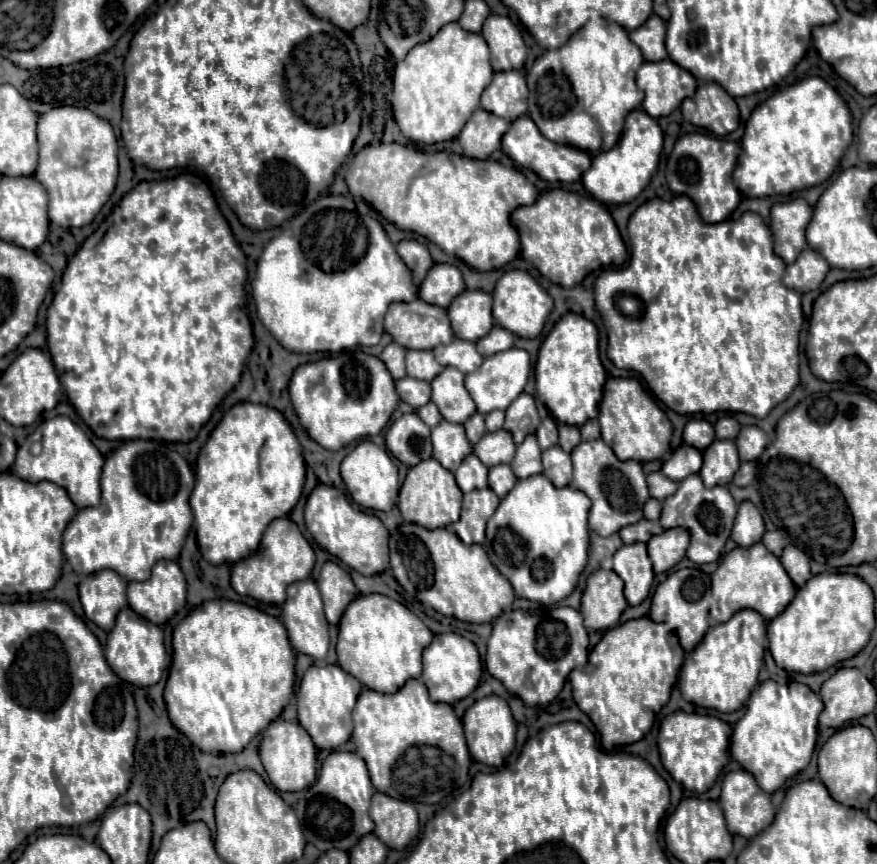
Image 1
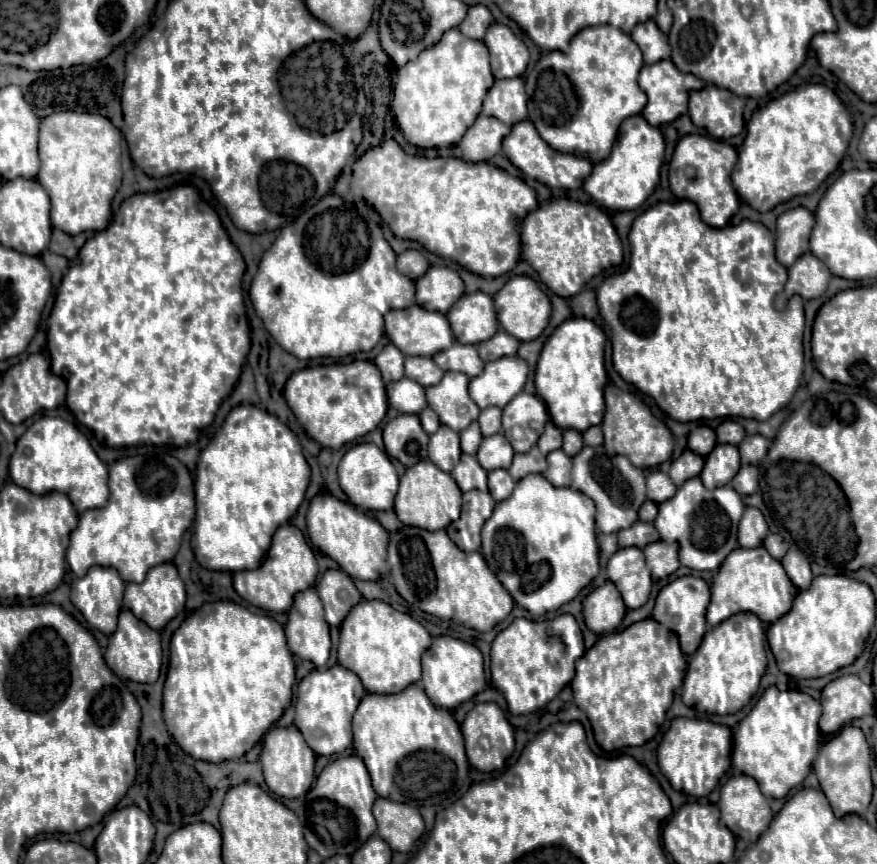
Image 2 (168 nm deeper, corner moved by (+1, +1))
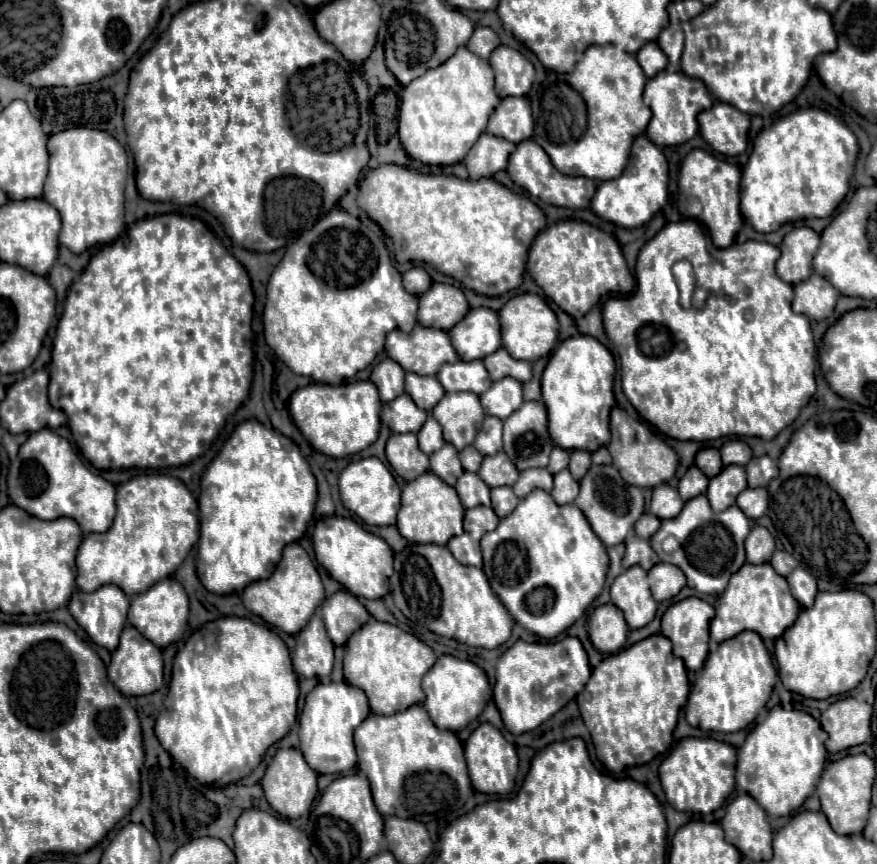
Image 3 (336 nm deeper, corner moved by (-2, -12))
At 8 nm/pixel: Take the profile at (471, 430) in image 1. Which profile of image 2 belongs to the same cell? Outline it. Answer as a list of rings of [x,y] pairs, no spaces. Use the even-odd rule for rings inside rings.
[[[471,422],[465,430],[461,430],[461,450],[467,454],[475,454],[477,446],[481,444],[481,430],[477,426],[477,422]]]

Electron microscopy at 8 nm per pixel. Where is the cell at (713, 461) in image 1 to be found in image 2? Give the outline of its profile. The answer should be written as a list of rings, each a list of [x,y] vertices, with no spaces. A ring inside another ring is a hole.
[[[717,444],[709,456],[705,456],[705,468],[701,472],[701,480],[705,488],[713,490],[717,486],[725,486],[739,470],[739,450],[737,446]]]

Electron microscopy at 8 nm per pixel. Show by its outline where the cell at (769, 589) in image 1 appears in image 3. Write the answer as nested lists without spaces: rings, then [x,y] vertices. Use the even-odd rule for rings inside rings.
[[[744,563],[744,567],[732,575],[728,587],[718,597],[716,617],[710,623],[710,639],[722,643],[724,639],[736,637],[740,631],[756,631],[764,641],[780,639],[780,635],[796,621],[798,613],[800,603],[796,603],[786,579],[778,575],[770,563]]]

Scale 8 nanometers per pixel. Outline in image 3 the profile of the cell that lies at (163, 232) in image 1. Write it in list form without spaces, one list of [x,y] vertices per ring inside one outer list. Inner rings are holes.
[[[174,213],[142,219],[134,223],[126,235],[116,239],[116,243],[102,247],[90,259],[80,279],[68,289],[68,297],[64,301],[64,311],[58,321],[56,339],[52,347],[52,369],[48,369],[48,397],[52,407],[66,413],[68,425],[78,443],[76,445],[81,455],[92,463],[92,467],[100,471],[164,469],[188,465],[190,461],[202,455],[202,451],[216,439],[218,431],[224,427],[226,417],[230,417],[248,397],[254,361],[253,305],[254,293],[250,285],[250,275],[200,219],[188,219]]]

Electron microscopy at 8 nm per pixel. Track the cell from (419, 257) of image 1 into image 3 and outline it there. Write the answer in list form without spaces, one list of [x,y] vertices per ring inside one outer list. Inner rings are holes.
[[[414,267],[414,269],[410,269],[410,271],[406,271],[402,275],[402,283],[404,283],[404,289],[408,293],[422,295],[432,285],[432,279],[430,279],[430,275],[422,267]]]

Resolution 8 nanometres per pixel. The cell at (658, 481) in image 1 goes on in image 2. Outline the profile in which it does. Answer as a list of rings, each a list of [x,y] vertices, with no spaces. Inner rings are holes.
[[[651,472],[647,476],[647,498],[661,504],[669,500],[677,492],[677,486],[671,482],[671,478],[663,472]]]

